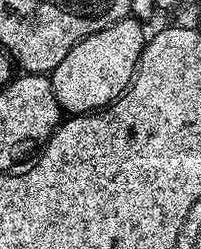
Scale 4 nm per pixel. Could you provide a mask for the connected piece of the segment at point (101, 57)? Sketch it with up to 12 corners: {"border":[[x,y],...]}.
{"border":[[131,16],[86,36],[50,75],[65,115],[132,85],[146,41]]}

